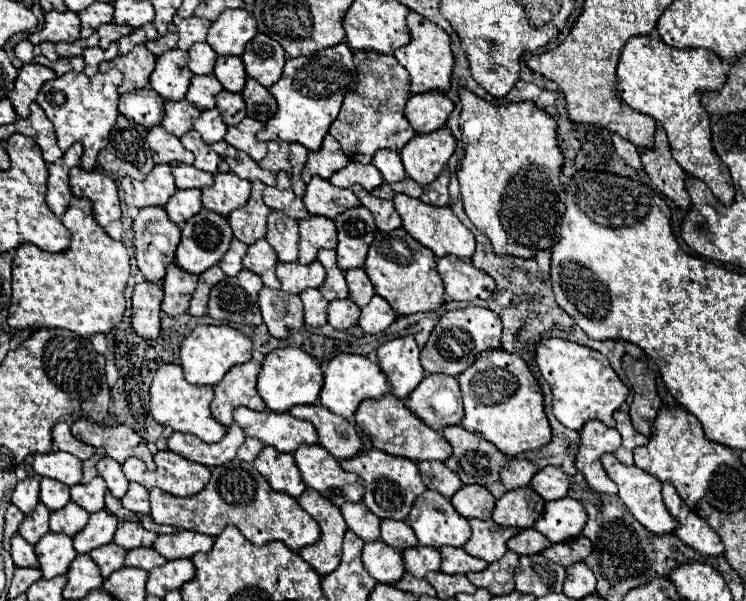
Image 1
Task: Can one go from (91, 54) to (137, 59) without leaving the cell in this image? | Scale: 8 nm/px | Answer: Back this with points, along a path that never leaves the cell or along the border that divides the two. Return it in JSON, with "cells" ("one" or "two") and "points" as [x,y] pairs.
{"cells":"two","points":[[98,72],[98,66],[102,62],[108,61]]}

